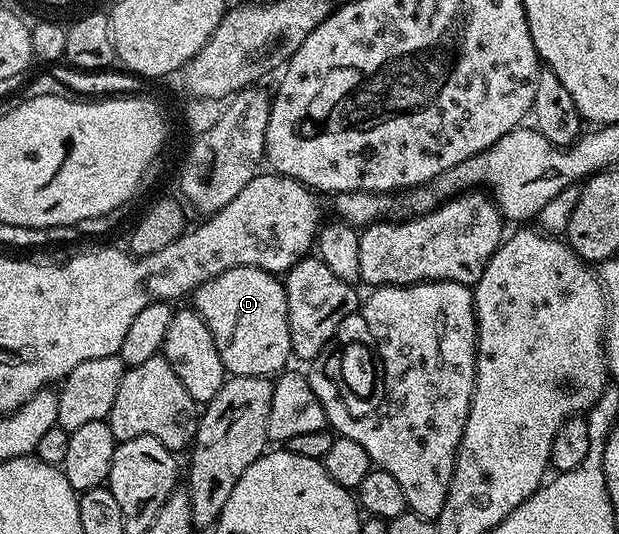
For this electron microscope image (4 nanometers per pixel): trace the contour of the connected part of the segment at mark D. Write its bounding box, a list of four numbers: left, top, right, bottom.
[191,266,293,378]

